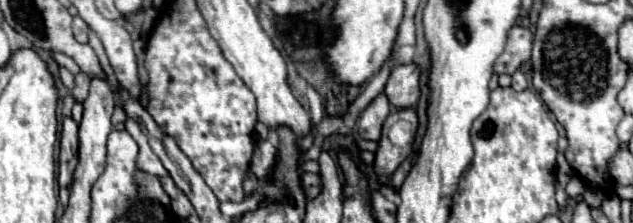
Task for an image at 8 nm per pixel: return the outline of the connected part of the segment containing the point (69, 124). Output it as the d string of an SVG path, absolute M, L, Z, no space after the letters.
M64 117L60 135L60 163L58 163L60 187L72 185L76 165L78 165L78 125L70 117Z

